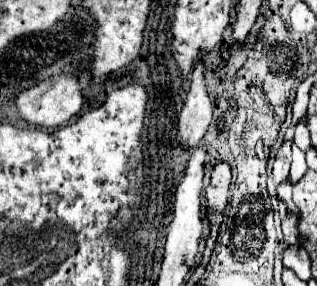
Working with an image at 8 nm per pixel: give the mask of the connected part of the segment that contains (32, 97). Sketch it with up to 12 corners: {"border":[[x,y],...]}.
{"border":[[76,75],[22,91],[18,115],[56,129],[84,107]]}

